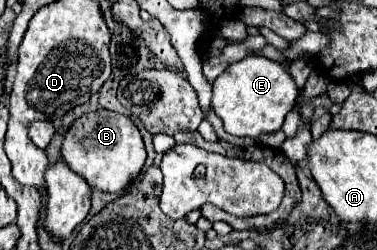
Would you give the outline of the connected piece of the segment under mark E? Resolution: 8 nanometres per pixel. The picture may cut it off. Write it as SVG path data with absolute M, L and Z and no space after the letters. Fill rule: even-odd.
M248 55L238 63L232 63L216 81L212 107L224 123L224 131L234 137L260 137L274 133L282 127L288 111L294 107L298 87L288 71L266 57Z

